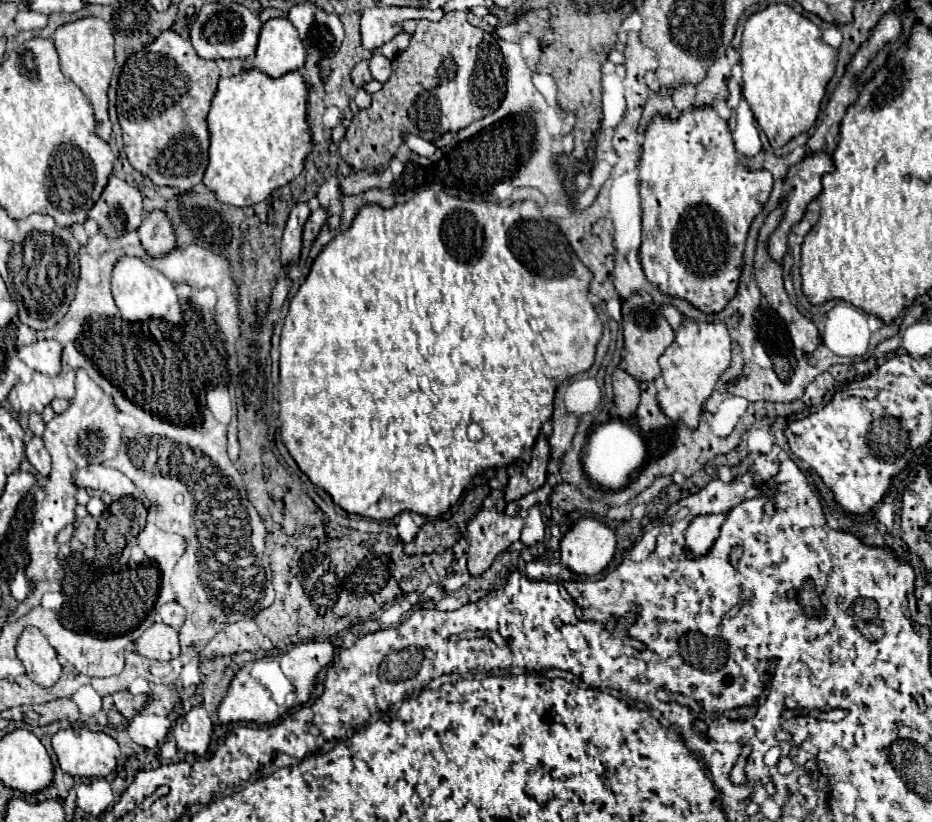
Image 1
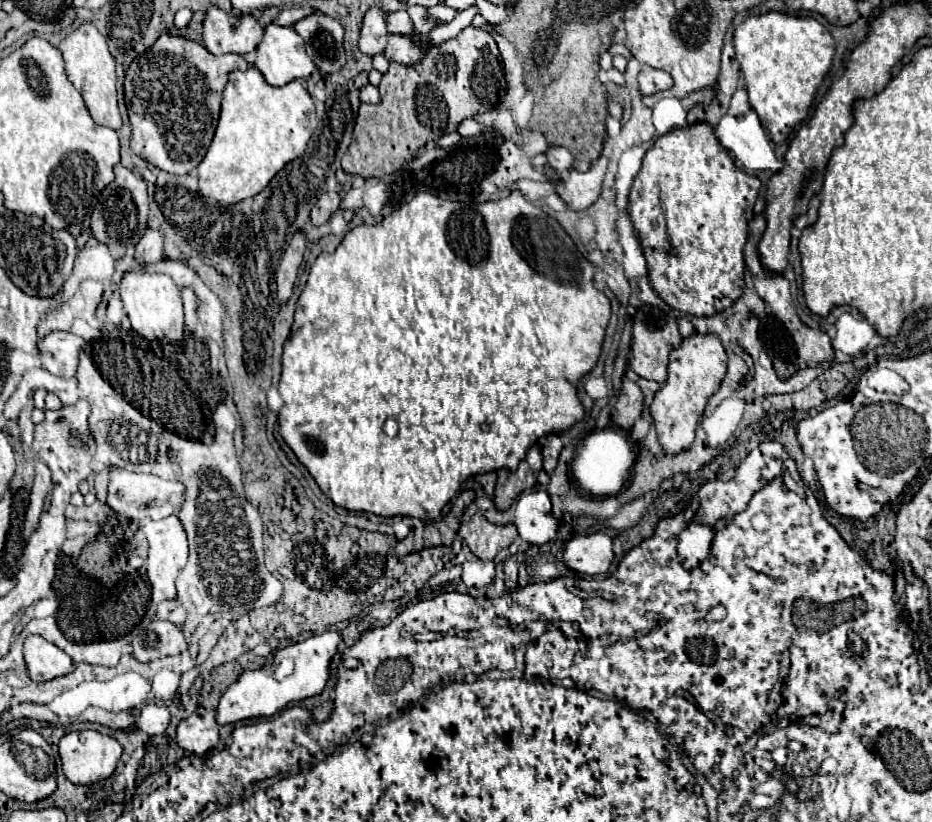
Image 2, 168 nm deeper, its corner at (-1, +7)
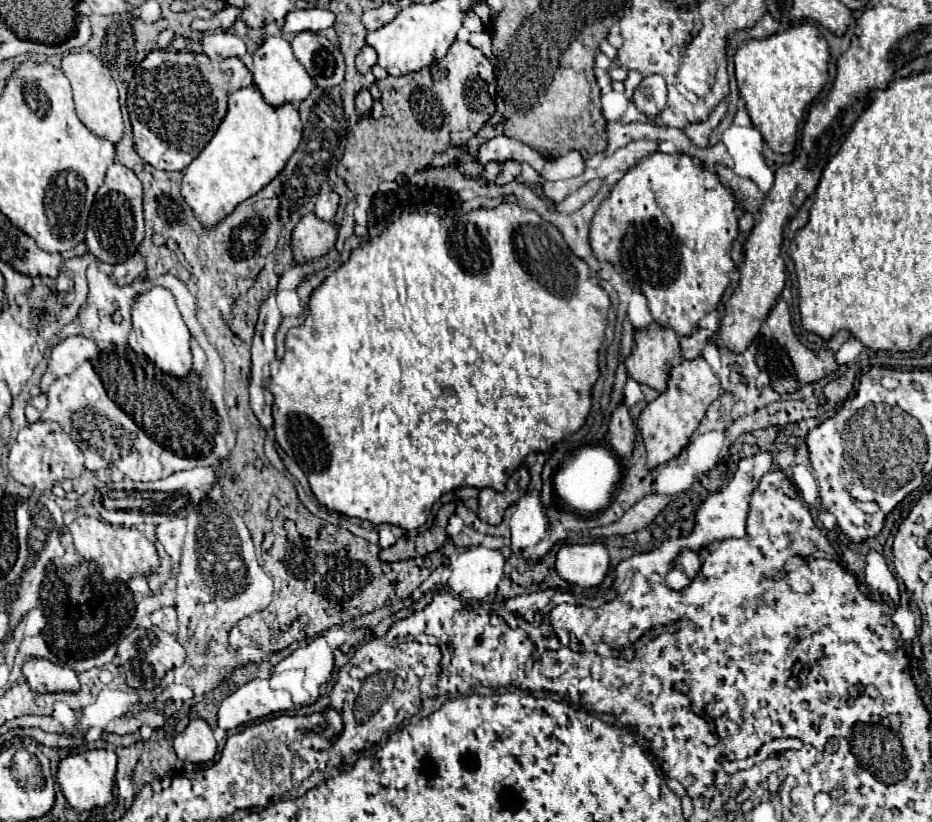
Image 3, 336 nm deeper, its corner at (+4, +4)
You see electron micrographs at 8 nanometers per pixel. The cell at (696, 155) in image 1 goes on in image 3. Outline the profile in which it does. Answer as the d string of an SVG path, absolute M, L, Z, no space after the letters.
M656 152L632 166L600 204L590 228L590 246L594 254L620 252L620 264L626 270L626 278L638 284L648 300L654 320L662 326L674 328L678 336L684 336L692 334L696 328L694 318L702 318L716 310L730 286L730 272L734 270L730 252L732 242L738 236L738 218L742 214L744 206L736 192L724 186L716 172L706 170L704 164L688 154Z

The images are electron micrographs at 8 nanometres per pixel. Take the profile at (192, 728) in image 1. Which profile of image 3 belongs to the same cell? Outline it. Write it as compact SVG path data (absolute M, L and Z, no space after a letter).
M202 718L190 720L184 732L174 738L174 750L180 760L188 760L194 764L212 760L216 754L216 740L208 722Z

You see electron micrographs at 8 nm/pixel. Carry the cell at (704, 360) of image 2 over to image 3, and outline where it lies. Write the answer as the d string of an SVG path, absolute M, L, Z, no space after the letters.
M702 356L694 360L682 360L680 366L670 370L668 388L656 400L646 404L636 422L648 452L650 470L676 458L682 452L682 448L688 444L690 436L698 428L700 420L704 418L706 408L718 398L718 394L720 394L720 380Z

